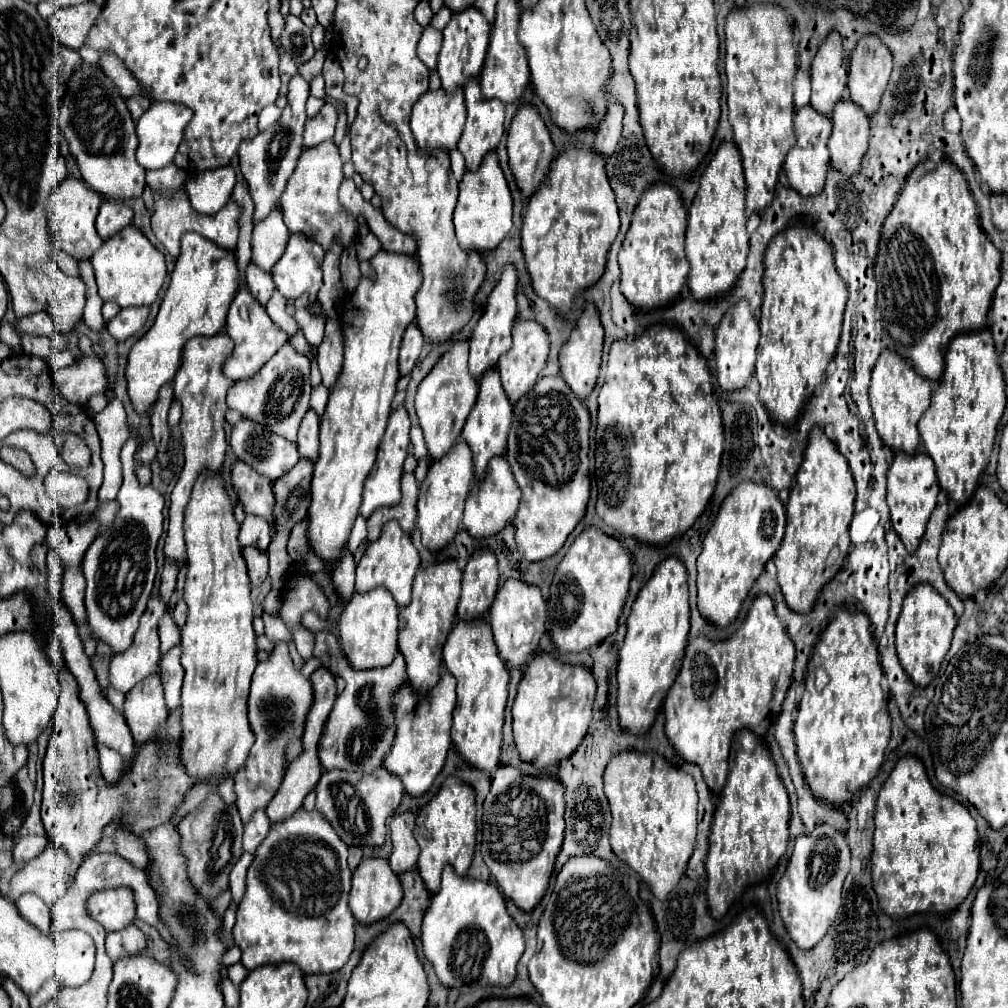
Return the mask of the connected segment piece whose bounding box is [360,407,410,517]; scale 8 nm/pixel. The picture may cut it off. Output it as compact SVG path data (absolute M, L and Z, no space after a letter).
M404 407L394 409L388 417L386 433L380 441L374 469L370 471L364 483L364 495L362 495L362 505L360 505L360 513L364 517L370 517L370 513L376 511L378 507L390 507L400 501L400 477L402 477L402 463L408 453L408 429L410 429L410 419L408 419L406 409Z

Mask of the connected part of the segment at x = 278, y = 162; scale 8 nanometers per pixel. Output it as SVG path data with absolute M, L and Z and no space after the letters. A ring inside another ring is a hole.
M294 75L290 79L290 87L286 93L288 105L282 111L282 117L264 133L258 133L254 141L242 145L240 149L240 169L244 173L244 179L248 183L252 201L256 205L256 213L254 219L262 219L270 213L272 207L278 205L280 195L284 191L284 185L288 181L288 177L292 175L296 161L302 153L302 131L304 131L304 123L306 123L306 99L308 99L308 81L304 81L300 75Z

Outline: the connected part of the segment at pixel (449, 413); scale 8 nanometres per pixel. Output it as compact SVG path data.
M458 341L436 361L436 365L422 379L416 391L414 407L430 457L444 457L444 453L448 453L448 449L456 443L456 437L460 437L460 431L472 405L476 403L476 397L478 381L468 371L468 341Z

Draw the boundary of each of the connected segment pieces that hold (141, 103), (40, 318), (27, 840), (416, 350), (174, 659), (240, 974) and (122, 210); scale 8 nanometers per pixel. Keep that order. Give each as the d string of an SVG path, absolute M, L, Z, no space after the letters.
M134 97L134 99L128 99L126 105L128 105L128 111L132 113L132 119L138 121L144 115L144 111L150 107L150 101L146 97Z
M46 311L36 313L32 317L16 319L14 325L16 325L18 333L30 333L30 335L36 335L36 337L52 337L56 333L56 325L54 325L52 317L48 317Z
M26 835L22 837L12 851L12 861L16 865L24 865L24 861L32 861L34 857L38 857L44 849L46 849L46 837L40 835Z
M410 323L406 333L404 333L404 341L400 347L400 373L406 375L412 371L412 367L416 365L420 351L426 343L424 333L420 333L420 327L416 323Z
M174 645L160 661L160 679L166 695L166 707L172 711L180 705L180 693L182 693L182 679L184 679L184 667L180 663L182 649L180 645Z
M234 963L234 965L228 967L228 973L226 973L226 975L228 975L228 979L238 987L238 985L242 983L242 979L246 977L246 973L248 973L248 971L246 971L246 967L244 967L242 963Z
M102 201L96 215L96 231L102 239L116 235L120 229L130 225L132 209L124 201Z

